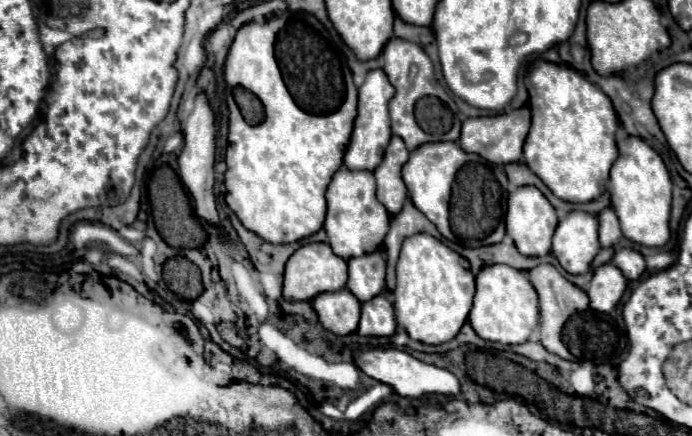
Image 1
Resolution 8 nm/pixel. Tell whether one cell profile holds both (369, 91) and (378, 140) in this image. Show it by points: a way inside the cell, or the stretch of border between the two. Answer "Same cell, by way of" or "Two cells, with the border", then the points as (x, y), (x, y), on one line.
Same cell, by way of (377, 97), (378, 107), (381, 115), (371, 136)

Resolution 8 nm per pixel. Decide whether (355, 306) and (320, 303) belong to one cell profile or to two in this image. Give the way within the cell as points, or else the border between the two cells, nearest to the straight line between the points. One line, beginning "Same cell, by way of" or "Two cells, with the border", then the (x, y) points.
Same cell, by way of (330, 300)

